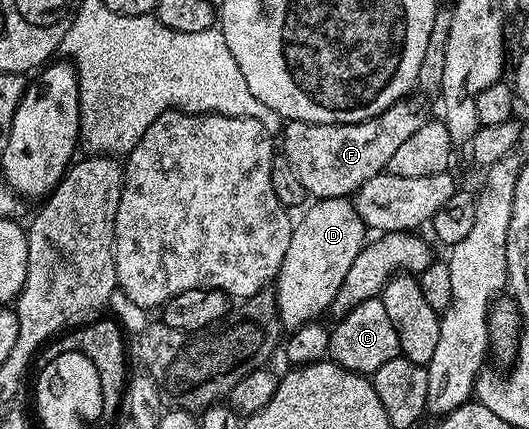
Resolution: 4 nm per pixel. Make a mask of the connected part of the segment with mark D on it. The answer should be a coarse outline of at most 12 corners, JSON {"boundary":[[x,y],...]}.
{"boundary":[[322,198],[293,227],[277,316],[320,319],[367,243],[349,198]]}

